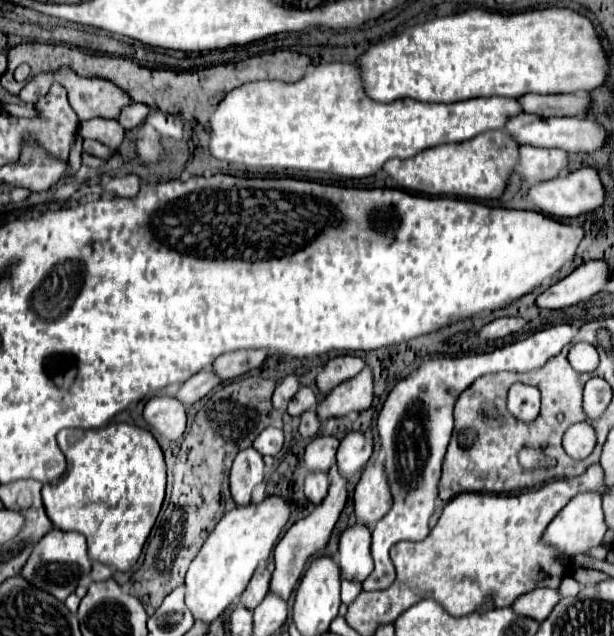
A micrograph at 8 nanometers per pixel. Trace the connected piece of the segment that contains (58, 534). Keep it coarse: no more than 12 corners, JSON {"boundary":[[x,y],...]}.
{"boundary":[[52,529],[22,575],[64,601],[92,565],[84,535]]}

